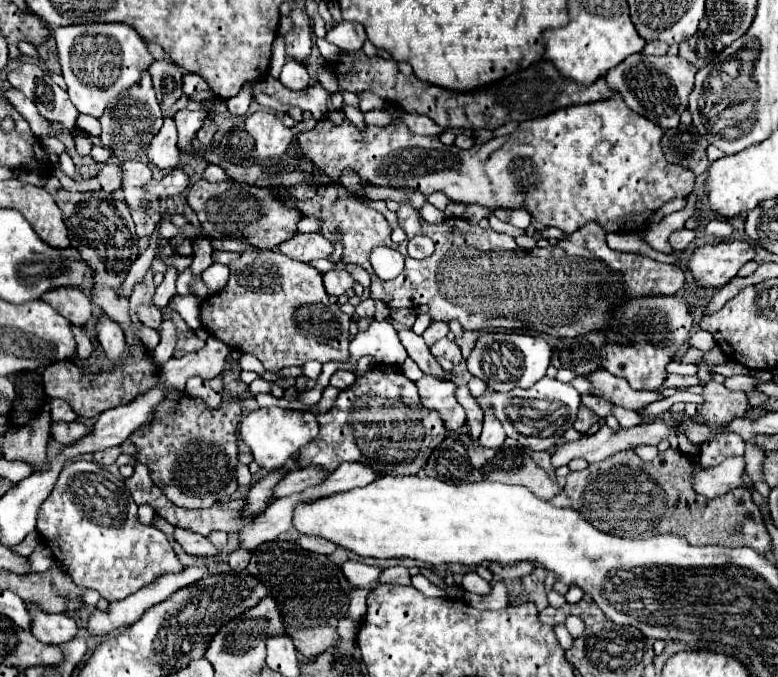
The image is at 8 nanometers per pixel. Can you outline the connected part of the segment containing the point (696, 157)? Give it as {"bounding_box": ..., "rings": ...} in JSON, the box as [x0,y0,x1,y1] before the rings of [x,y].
{"bounding_box":[661,125,709,175],"rings":[[[679,125],[673,131],[665,131],[661,147],[669,163],[677,163],[695,175],[701,175],[709,169],[709,159],[705,153],[709,141],[707,135],[699,133],[695,125]]]}

